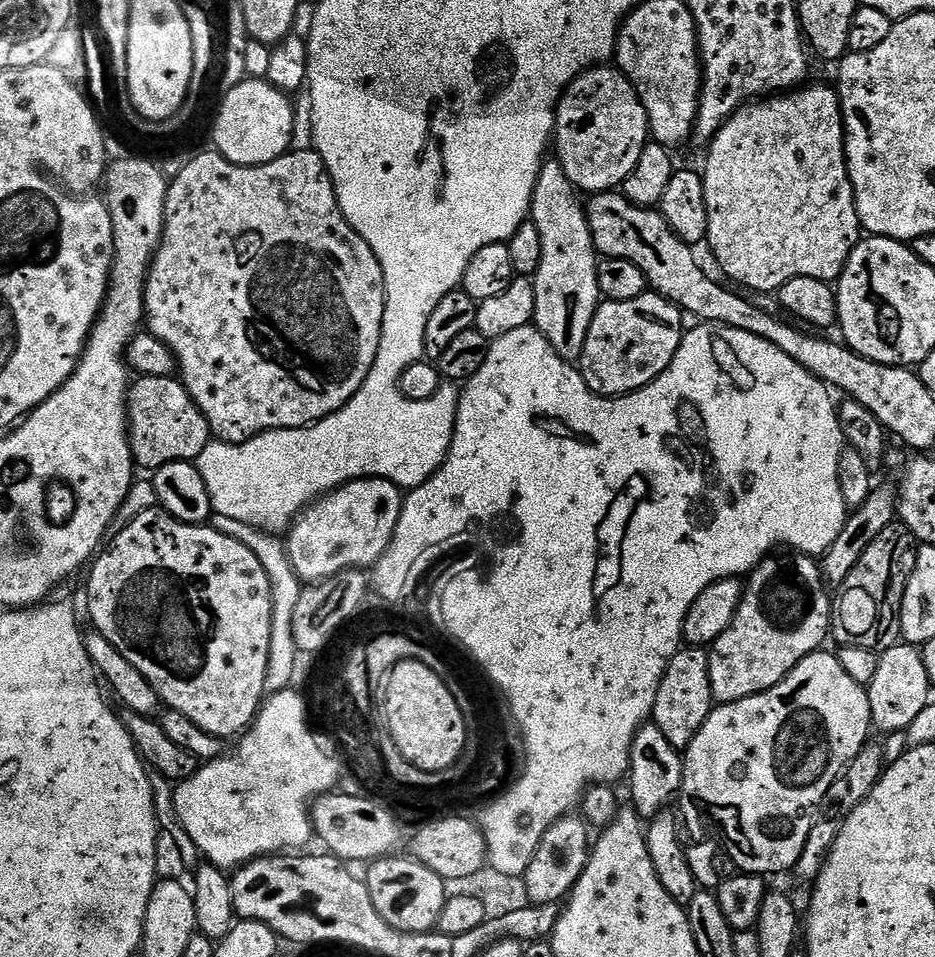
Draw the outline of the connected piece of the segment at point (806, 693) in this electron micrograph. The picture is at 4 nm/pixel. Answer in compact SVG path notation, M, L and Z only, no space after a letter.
M827 650L811 652L778 686L738 702L713 707L682 756L682 796L693 804L685 806L684 816L682 812L683 827L687 831L688 828L692 832L702 831L701 812L741 873L791 873L806 846L806 838L810 838L813 817L804 815L811 808L819 809L826 790L830 790L851 760L869 743L868 732L872 731L867 687L854 682L842 670L839 655L831 656Z

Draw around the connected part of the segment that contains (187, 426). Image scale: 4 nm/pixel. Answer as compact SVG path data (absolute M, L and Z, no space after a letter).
M140 376L137 381L128 389L128 441L133 461L149 470L170 462L195 462L213 434L183 383L172 376Z

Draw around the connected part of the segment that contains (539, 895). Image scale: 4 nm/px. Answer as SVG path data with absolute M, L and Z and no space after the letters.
M569 814L562 820L556 820L550 826L550 830L546 830L538 850L534 850L530 866L523 874L529 905L560 904L571 893L573 886L576 885L582 874L582 870L588 865L590 855L590 836L588 840L588 832L590 833L589 825L576 814Z

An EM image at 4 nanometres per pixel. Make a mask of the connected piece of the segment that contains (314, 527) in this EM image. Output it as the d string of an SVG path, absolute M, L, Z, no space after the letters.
M375 478L352 480L348 484L334 489L327 496L321 496L315 504L305 508L296 517L287 533L287 552L293 570L296 571L301 581L319 582L331 580L342 571L371 569L376 560L382 558L383 552L390 546L403 504L401 489L388 480Z

